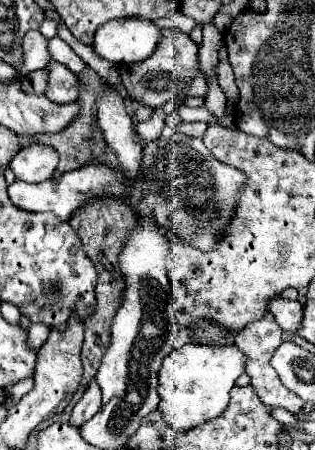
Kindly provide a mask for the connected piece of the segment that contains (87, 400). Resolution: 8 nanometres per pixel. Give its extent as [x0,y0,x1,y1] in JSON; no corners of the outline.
[70,379,102,427]

